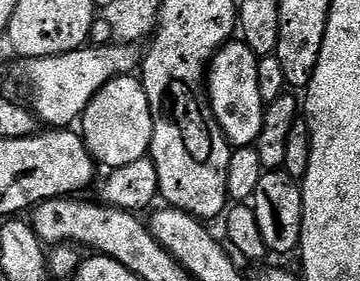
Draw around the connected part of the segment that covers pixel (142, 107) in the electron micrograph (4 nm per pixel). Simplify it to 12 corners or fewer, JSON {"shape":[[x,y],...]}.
{"shape":[[136,75],[117,76],[79,121],[106,169],[149,155],[153,119]]}

